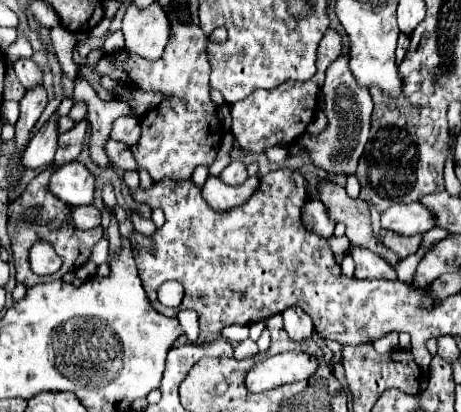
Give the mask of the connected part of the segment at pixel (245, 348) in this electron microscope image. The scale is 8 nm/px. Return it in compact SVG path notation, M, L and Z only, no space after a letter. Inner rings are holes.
M243 340L235 346L235 360L245 360L245 358L253 358L259 352L257 344L253 340Z

